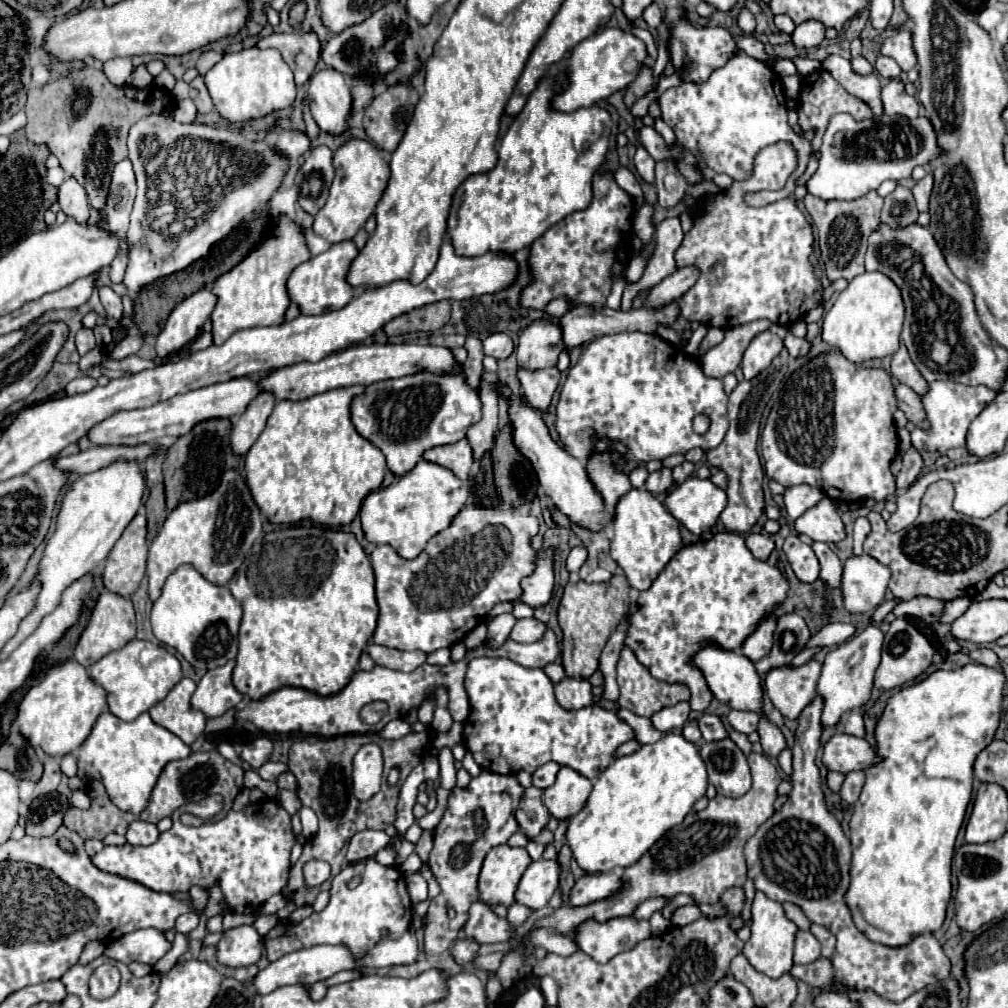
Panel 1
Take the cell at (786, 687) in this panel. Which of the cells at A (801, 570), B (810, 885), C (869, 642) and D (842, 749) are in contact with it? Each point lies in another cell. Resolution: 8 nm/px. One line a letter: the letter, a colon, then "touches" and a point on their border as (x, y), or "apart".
A: apart
B: touches (805, 706)
C: touches (817, 678)
D: apart

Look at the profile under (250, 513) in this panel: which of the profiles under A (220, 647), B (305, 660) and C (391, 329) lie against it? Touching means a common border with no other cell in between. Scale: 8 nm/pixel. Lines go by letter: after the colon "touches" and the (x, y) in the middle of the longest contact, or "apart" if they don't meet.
A: touches (196, 570)
B: touches (244, 559)
C: apart

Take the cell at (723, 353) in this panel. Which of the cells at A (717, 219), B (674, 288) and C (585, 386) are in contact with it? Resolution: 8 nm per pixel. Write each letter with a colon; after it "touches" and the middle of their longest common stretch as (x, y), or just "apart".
A: touches (750, 321)
B: apart
C: touches (705, 374)

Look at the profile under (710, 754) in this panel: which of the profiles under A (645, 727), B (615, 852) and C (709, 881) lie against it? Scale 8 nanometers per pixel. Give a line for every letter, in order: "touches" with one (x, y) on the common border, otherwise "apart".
A: apart
B: touches (704, 763)
C: touches (749, 786)

